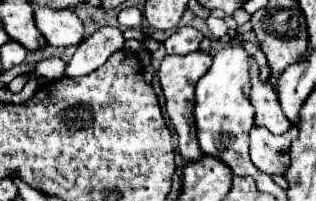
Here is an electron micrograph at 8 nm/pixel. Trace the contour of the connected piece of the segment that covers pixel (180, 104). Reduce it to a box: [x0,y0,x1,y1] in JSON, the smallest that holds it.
[158,51,212,163]

